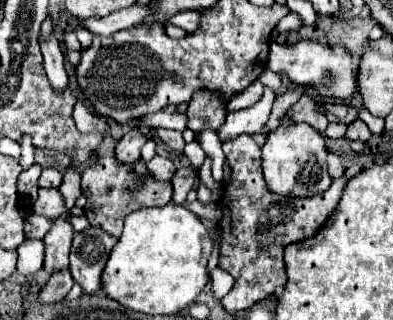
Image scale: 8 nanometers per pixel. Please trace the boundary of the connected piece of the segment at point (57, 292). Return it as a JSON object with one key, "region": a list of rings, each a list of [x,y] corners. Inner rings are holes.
{"region":[[[65,269],[63,273],[53,273],[49,283],[43,287],[43,291],[39,293],[39,299],[43,303],[55,303],[55,301],[61,301],[69,289],[73,287],[73,277],[71,277],[71,271]]]}

